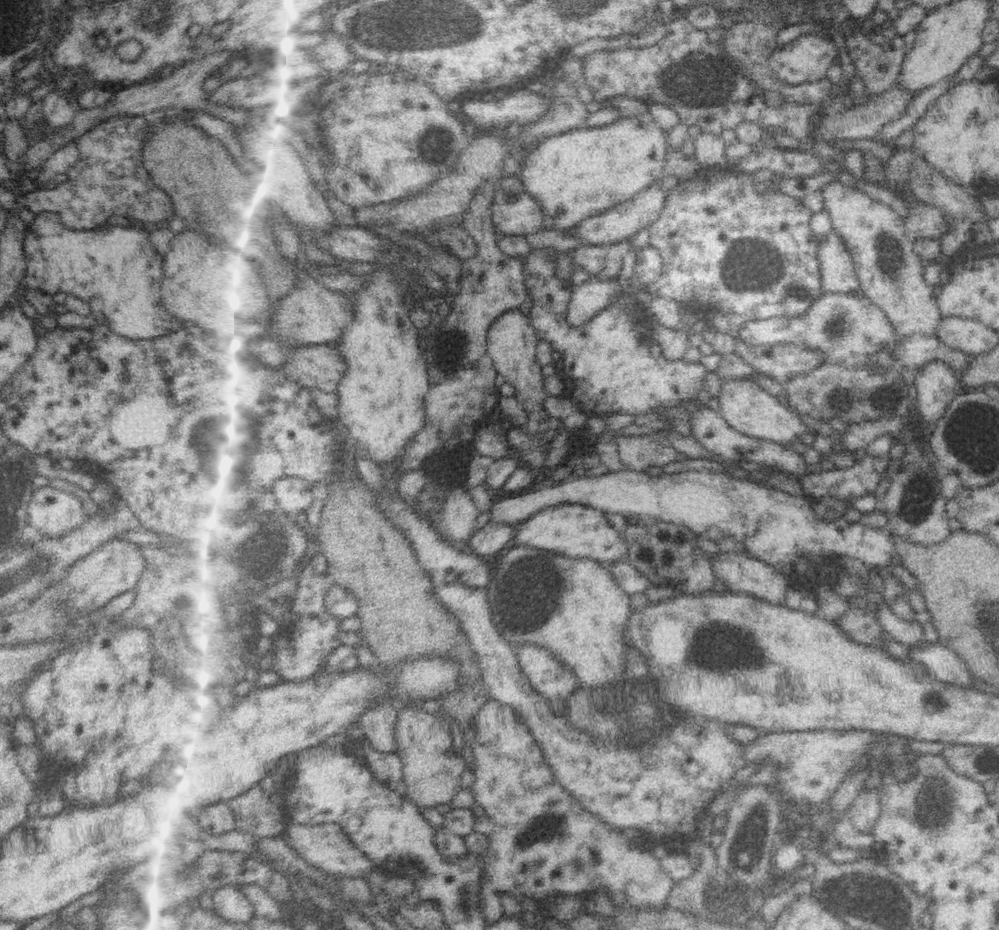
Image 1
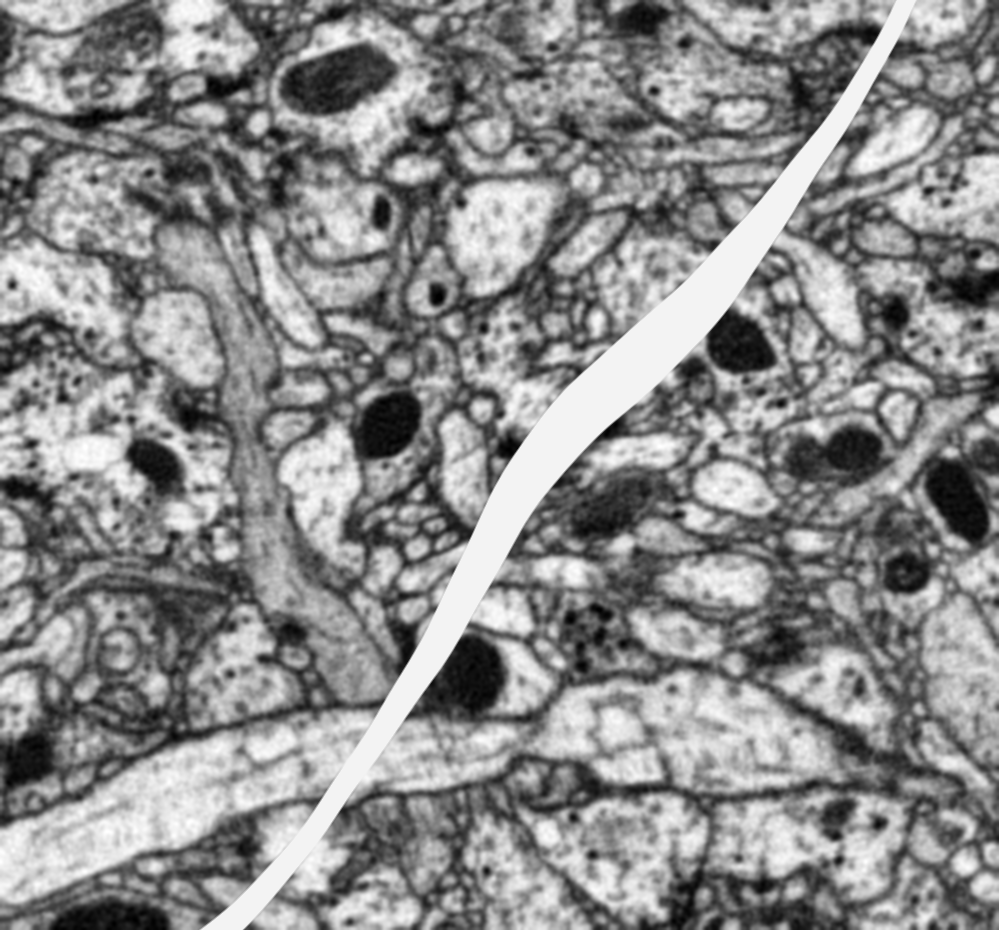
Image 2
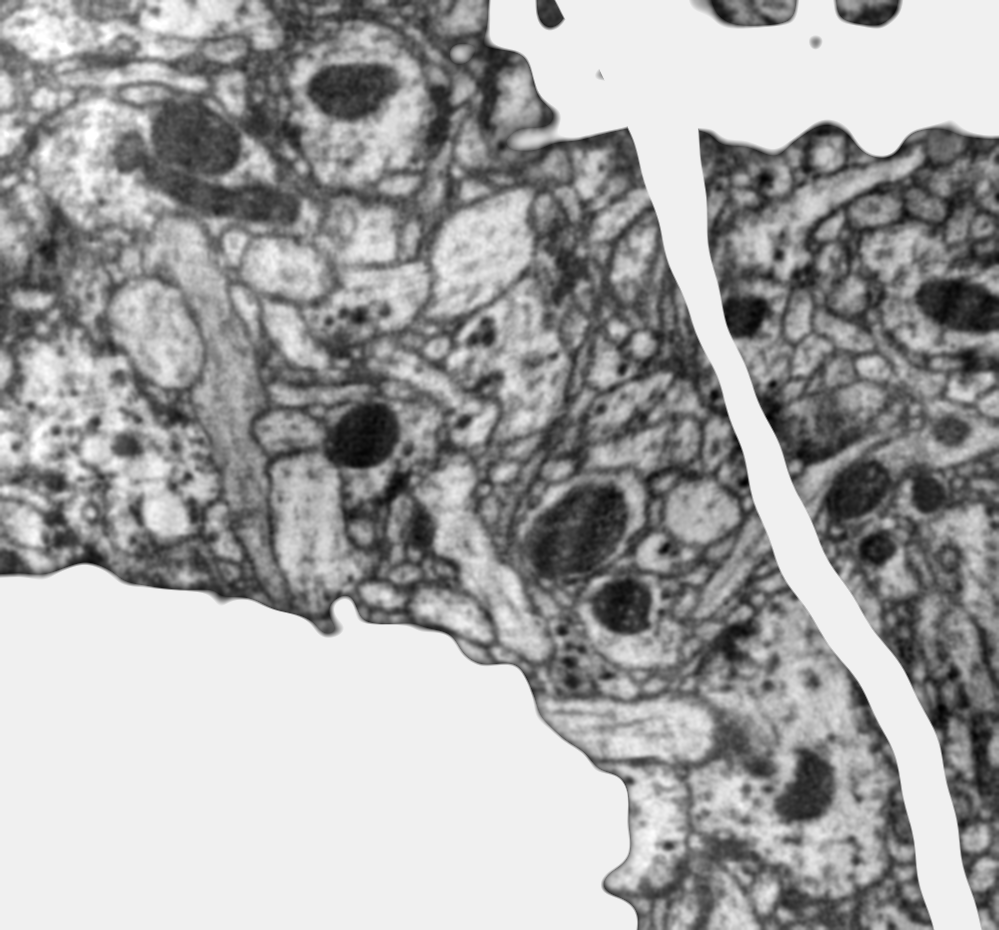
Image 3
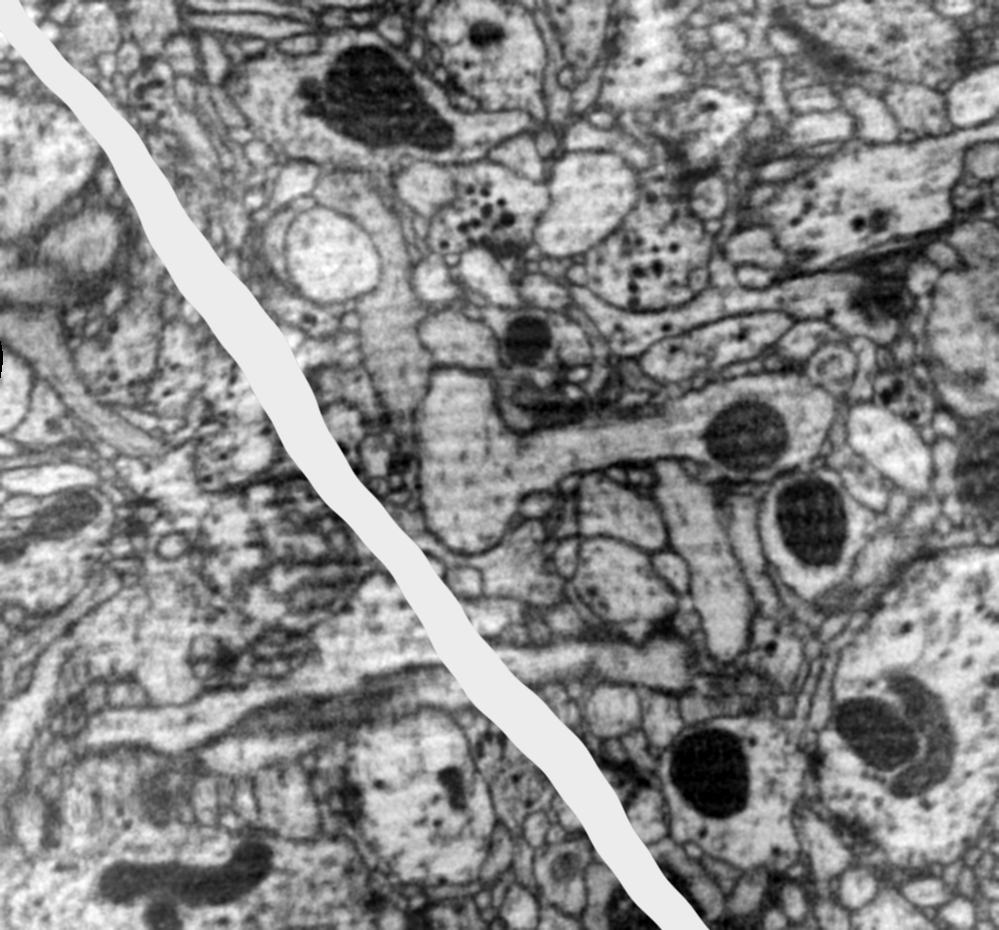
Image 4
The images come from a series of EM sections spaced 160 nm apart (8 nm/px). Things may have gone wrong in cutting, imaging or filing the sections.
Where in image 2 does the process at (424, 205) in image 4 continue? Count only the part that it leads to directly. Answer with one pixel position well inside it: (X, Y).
(325, 286)

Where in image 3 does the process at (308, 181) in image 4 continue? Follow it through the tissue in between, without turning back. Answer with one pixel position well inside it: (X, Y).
(28, 300)

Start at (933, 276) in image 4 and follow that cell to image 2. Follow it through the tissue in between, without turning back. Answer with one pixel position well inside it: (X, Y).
(807, 343)

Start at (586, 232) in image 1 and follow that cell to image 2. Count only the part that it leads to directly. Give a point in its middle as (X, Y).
(598, 234)

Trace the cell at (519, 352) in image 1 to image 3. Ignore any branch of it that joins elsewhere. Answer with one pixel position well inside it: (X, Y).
(446, 495)

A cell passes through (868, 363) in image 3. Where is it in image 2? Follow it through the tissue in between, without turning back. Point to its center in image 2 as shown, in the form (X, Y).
(898, 410)

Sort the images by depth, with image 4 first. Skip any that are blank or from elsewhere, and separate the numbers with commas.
4, 3, 2, 1

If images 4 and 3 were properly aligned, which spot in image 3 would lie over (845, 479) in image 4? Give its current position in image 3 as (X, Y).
(660, 566)

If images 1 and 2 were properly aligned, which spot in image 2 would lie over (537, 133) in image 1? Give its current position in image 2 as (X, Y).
(466, 182)

